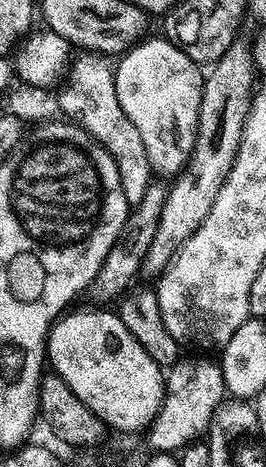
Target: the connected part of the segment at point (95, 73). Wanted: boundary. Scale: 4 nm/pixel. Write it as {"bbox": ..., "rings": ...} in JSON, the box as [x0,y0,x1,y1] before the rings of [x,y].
{"bbox":[57,51,153,207],"rings":[[[83,51],[78,55],[70,62],[65,75],[66,85],[57,95],[60,112],[68,120],[85,128],[98,143],[107,148],[107,152],[114,157],[118,165],[128,204],[133,207],[142,206],[147,190],[151,186],[153,168],[145,151],[141,133],[121,108],[112,62],[108,56],[99,52]]]}

